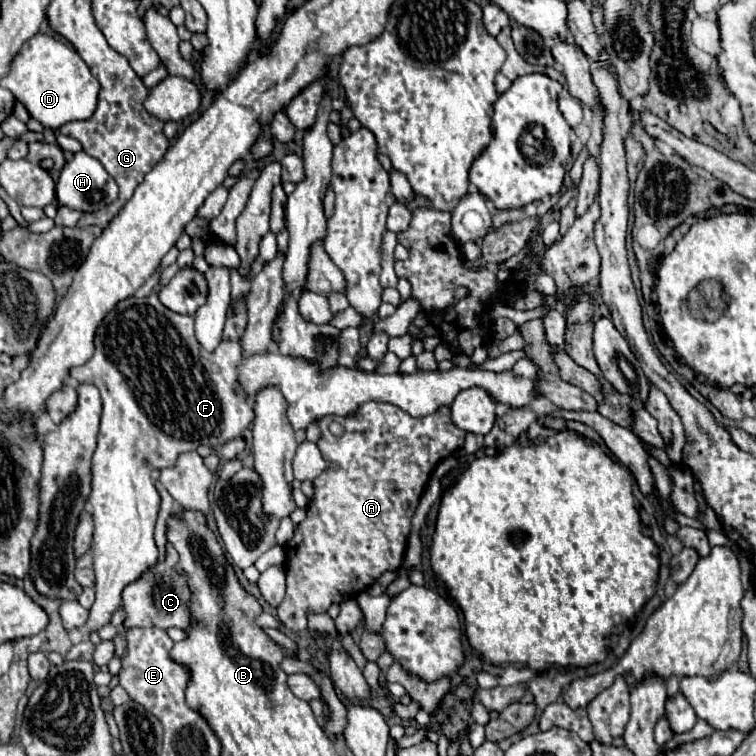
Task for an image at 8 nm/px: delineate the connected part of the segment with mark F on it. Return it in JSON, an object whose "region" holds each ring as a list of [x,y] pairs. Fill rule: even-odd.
{"region":[[[149,295],[143,299],[129,297],[103,319],[95,335],[95,353],[93,357],[71,371],[81,383],[93,383],[101,391],[103,399],[103,417],[97,435],[97,449],[91,459],[91,495],[89,501],[93,505],[93,565],[95,565],[95,603],[89,611],[89,619],[79,633],[87,635],[89,631],[97,631],[109,623],[113,611],[121,605],[121,591],[125,585],[133,583],[137,575],[147,571],[157,561],[157,545],[153,541],[153,527],[159,513],[159,493],[153,483],[149,483],[149,469],[167,469],[177,463],[177,457],[185,451],[193,451],[199,445],[219,447],[252,424],[255,413],[253,405],[255,395],[261,387],[275,385],[283,391],[289,409],[287,417],[293,429],[305,429],[317,417],[327,413],[347,415],[355,411],[365,401],[387,401],[409,413],[411,417],[425,417],[437,411],[441,405],[451,405],[459,391],[469,387],[483,387],[491,393],[491,397],[499,403],[509,403],[511,407],[523,407],[535,397],[535,377],[537,367],[529,359],[519,359],[511,371],[491,373],[487,369],[463,369],[453,367],[451,371],[417,371],[411,375],[377,375],[365,373],[357,369],[335,367],[325,373],[319,373],[315,363],[305,363],[303,359],[293,359],[281,353],[263,353],[253,355],[249,359],[241,357],[239,343],[221,343],[215,353],[207,353],[195,339],[193,333],[193,317],[177,315],[169,311],[157,295]],[[237,381],[243,383],[243,393],[235,391]]]}

